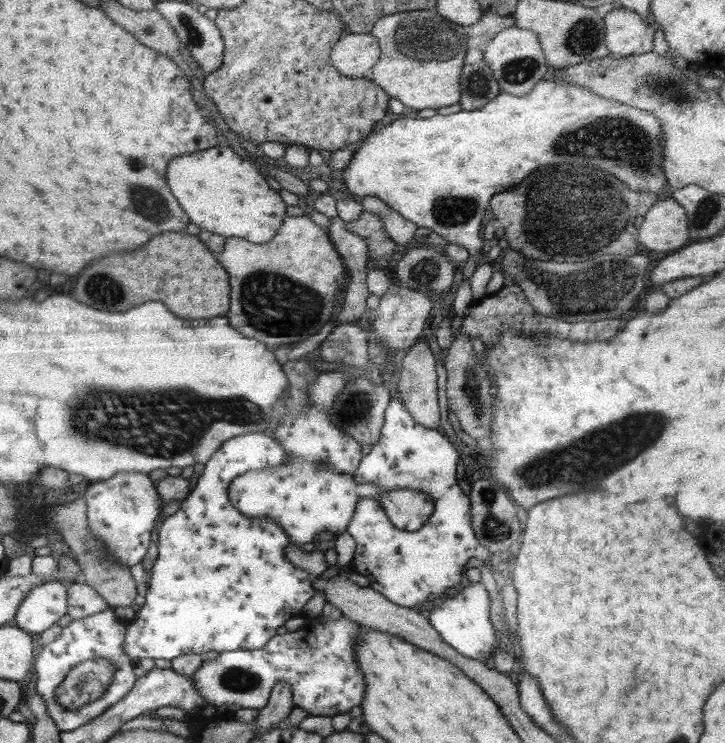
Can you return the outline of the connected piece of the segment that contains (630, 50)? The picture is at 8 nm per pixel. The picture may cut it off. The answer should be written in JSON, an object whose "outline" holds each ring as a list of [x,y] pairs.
{"outline":[[[614,7],[603,21],[605,45],[613,56],[631,57],[652,51],[655,28],[638,13]]]}

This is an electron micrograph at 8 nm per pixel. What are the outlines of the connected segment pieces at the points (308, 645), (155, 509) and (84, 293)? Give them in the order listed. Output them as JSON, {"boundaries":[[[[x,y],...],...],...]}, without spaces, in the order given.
{"boundaries":[[[[322,613],[312,618],[305,616],[305,623],[300,629],[276,634],[260,649],[222,652],[211,661],[202,661],[193,675],[196,691],[216,709],[222,708],[234,715],[240,709],[264,709],[272,688],[278,682],[286,682],[288,686],[292,686],[294,708],[305,710],[308,716],[331,717],[338,713],[347,713],[355,706],[360,707],[366,694],[364,672],[355,659],[355,646],[364,631],[364,627],[358,622],[343,615],[339,619],[326,621],[322,621]]],[[[119,472],[112,478],[96,482],[88,488],[88,492],[81,492],[87,504],[87,517],[89,529],[101,542],[103,550],[110,553],[115,558],[115,564],[124,565],[130,569],[135,564],[143,561],[145,552],[152,542],[152,530],[158,524],[160,506],[165,502],[154,488],[154,482],[148,474],[140,472]]],[[[164,232],[162,236],[154,236],[146,246],[134,250],[132,254],[100,258],[96,264],[86,268],[74,286],[74,298],[96,310],[108,312],[120,312],[140,306],[148,300],[156,300],[168,306],[178,318],[198,320],[224,316],[228,312],[230,282],[226,270],[196,236],[184,232]]]]}

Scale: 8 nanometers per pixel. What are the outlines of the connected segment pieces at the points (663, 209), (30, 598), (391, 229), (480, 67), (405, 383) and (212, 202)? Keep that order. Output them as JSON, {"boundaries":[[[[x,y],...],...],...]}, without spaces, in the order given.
{"boundaries":[[[[673,199],[659,200],[644,215],[639,244],[647,250],[670,252],[690,243],[684,208]]],[[[60,581],[35,586],[19,604],[15,626],[29,634],[48,630],[67,614],[67,588]]],[[[364,196],[360,200],[360,205],[363,207],[363,211],[372,212],[382,220],[385,232],[397,245],[406,246],[415,238],[416,224],[405,220],[380,198]]],[[[467,49],[460,79],[460,104],[464,110],[478,110],[496,98],[502,90],[492,69],[485,63],[483,52]]],[[[425,333],[399,358],[398,374],[400,374],[400,380],[398,380],[396,390],[400,394],[400,400],[402,400],[406,410],[416,422],[429,429],[441,430],[435,357],[430,350],[430,343],[426,341],[424,335]]],[[[222,143],[177,156],[168,164],[166,180],[172,195],[196,226],[226,238],[245,238],[254,244],[268,242],[287,216],[287,205],[279,192],[272,190],[252,161]]]]}

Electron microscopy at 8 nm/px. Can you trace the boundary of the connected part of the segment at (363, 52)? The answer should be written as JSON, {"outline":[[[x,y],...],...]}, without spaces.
{"outline":[[[351,33],[331,47],[331,60],[336,70],[347,77],[368,77],[379,61],[381,50],[370,33]]]}

